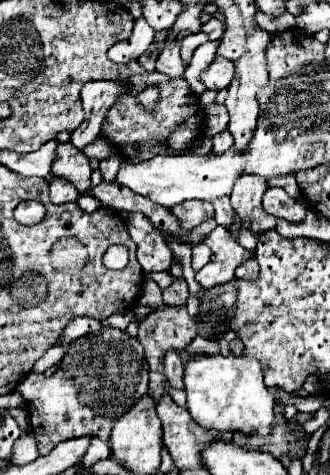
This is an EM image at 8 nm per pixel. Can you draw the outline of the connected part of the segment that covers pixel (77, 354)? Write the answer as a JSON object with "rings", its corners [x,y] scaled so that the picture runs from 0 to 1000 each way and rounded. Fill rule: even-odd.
{"rings":[[[318,686],[294,703],[221,716],[209,724],[209,745],[197,745],[161,792],[94,783],[76,796],[76,813],[52,813],[52,821],[82,846],[118,956],[148,956],[167,935],[209,922],[300,918],[330,926],[355,880],[445,829],[445,808],[452,771],[427,720],[397,712],[379,695]]]}

